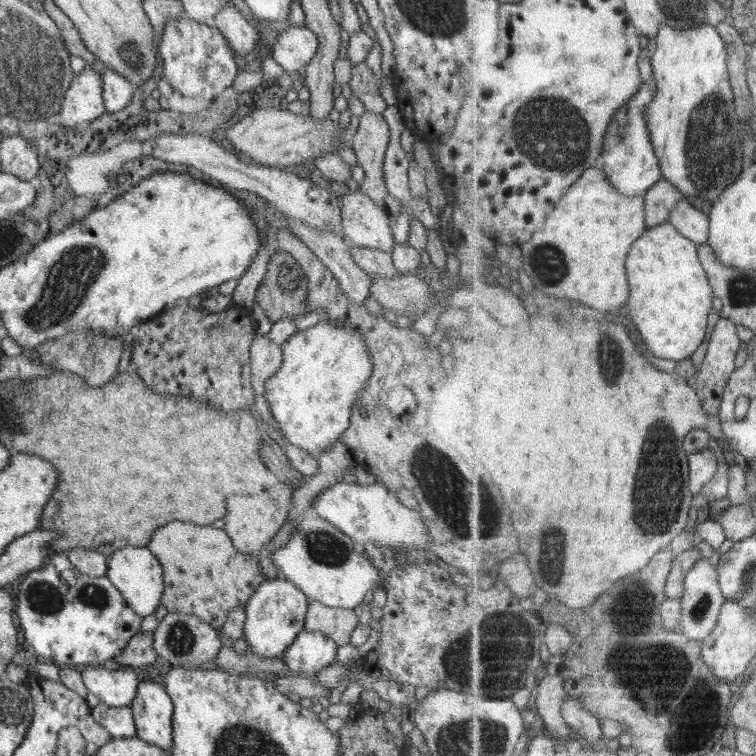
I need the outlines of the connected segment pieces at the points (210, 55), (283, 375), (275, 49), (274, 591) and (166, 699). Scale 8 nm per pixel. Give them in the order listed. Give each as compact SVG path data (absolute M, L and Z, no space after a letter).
M185 14L169 20L161 39L158 53L164 63L164 78L183 98L211 100L232 87L240 70L226 40L216 28L210 28Z
M344 320L318 321L306 330L298 330L282 346L282 363L278 371L264 381L264 396L270 406L270 414L276 420L276 428L282 438L306 450L310 456L318 457L331 447L340 435L348 429L352 416L352 405L362 395L364 385L372 376L372 358L366 350L366 342L360 332L356 332Z
M290 27L273 37L271 58L284 71L297 74L314 59L319 39L306 27Z
M281 577L263 581L252 593L244 608L246 620L244 621L243 639L250 646L250 653L264 658L282 658L288 646L291 646L298 633L304 629L309 601L308 596Z
M154 679L142 681L130 707L136 736L170 754L173 746L173 702L166 688Z

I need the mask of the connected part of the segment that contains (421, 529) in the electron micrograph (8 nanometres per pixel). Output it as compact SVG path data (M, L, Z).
M340 480L322 489L320 495L311 502L311 508L353 542L377 543L382 547L392 547L393 550L425 550L429 547L429 533L419 512L403 506L398 502L396 492L381 483L352 485Z

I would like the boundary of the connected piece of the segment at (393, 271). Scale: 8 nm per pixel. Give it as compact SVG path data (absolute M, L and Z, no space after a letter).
M350 246L352 258L369 276L398 277L398 269L394 265L391 253L380 249Z

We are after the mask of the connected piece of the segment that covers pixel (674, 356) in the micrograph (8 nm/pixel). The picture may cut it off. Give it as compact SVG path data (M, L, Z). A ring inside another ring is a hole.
M670 221L648 229L628 257L632 298L627 304L653 353L675 361L694 356L708 338L710 314L717 294L700 256L700 243L682 234Z

